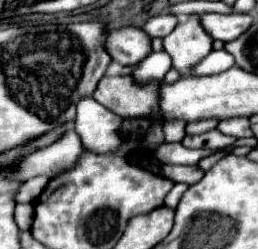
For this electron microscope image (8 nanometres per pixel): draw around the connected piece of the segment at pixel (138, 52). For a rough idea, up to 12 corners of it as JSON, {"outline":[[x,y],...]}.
{"outline":[[139,28],[107,34],[111,60],[135,66],[151,54],[151,40]]}

